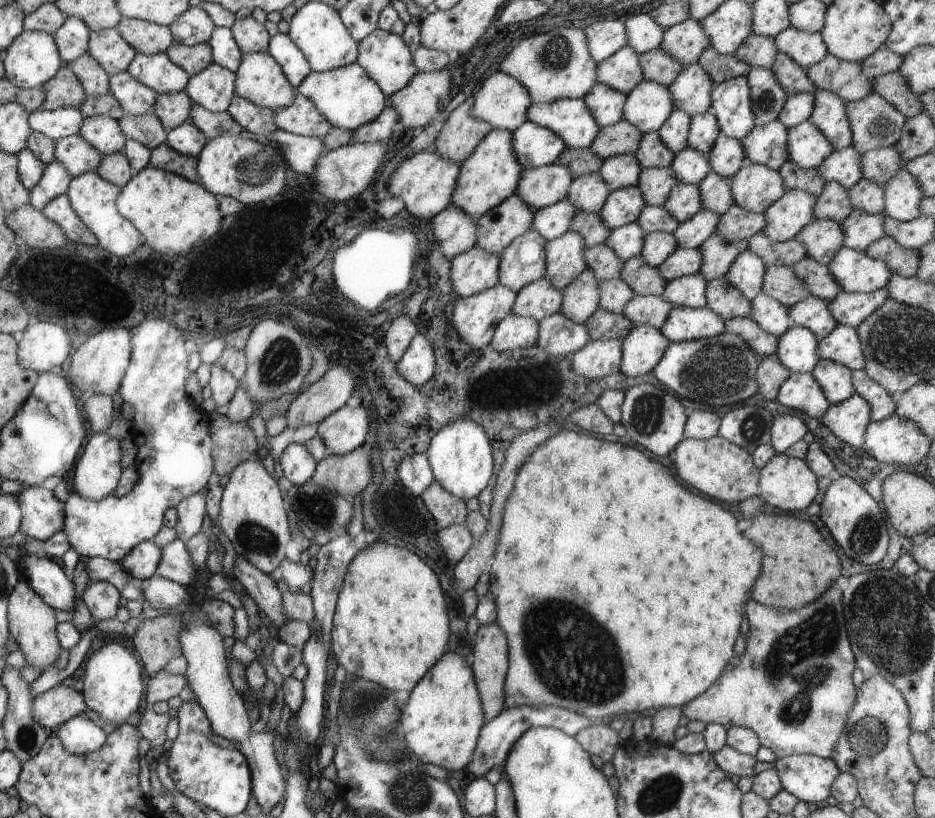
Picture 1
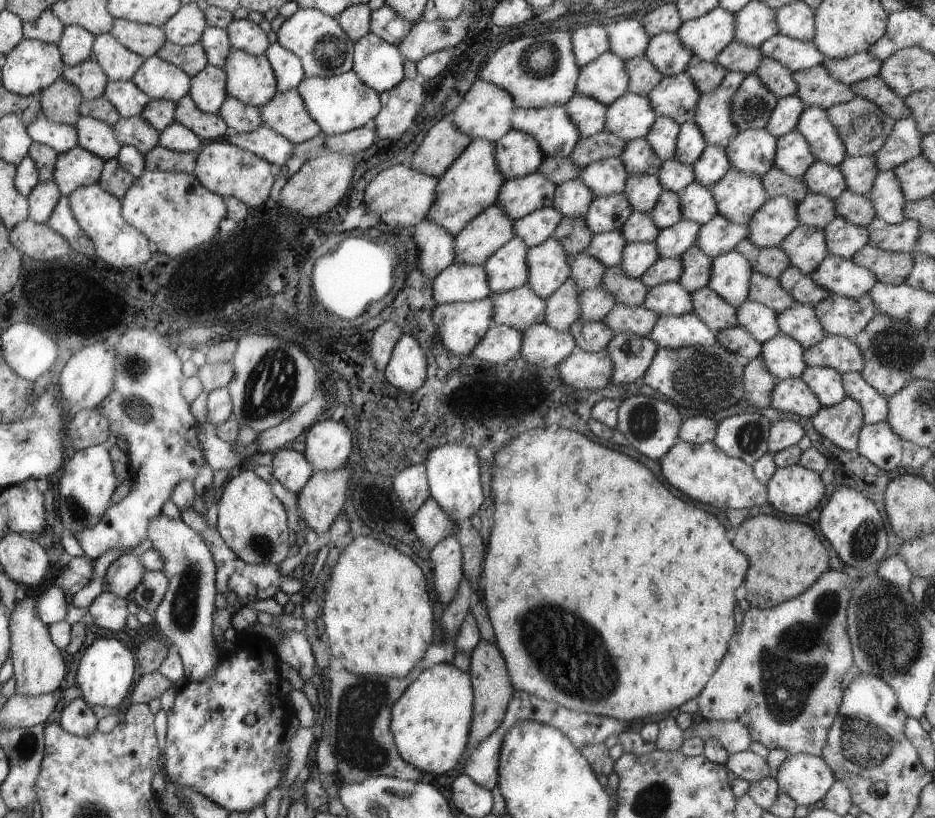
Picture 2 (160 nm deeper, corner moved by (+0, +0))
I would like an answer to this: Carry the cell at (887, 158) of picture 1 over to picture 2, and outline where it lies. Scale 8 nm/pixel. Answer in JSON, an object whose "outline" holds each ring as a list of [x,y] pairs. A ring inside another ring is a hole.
{"outline":[[[874,156],[846,157],[838,168],[844,174],[846,189],[854,194],[868,195],[876,176],[880,174]]]}

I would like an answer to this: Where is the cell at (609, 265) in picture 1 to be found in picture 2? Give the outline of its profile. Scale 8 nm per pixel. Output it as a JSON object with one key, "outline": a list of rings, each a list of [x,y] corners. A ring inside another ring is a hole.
{"outline":[[[580,252],[566,256],[570,268],[572,268],[571,278],[576,280],[578,290],[584,291],[598,287],[602,284],[602,278],[607,273],[607,267],[592,258],[592,254]]]}

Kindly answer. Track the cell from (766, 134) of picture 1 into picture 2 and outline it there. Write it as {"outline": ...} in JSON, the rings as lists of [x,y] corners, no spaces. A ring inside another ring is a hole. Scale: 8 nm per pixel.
{"outline":[[[766,128],[746,129],[731,138],[726,154],[733,169],[762,177],[774,167],[776,144],[776,136]]]}

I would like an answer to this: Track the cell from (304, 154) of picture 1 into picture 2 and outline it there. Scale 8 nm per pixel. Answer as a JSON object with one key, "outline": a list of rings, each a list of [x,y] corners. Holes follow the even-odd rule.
{"outline":[[[265,125],[246,134],[233,132],[228,136],[228,142],[280,167],[286,166],[287,161],[294,156],[294,148],[296,148],[294,142],[290,142],[288,138],[280,136],[278,132]]]}

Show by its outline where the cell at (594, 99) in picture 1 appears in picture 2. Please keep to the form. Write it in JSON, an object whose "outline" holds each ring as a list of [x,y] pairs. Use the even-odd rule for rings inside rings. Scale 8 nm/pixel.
{"outline":[[[576,93],[574,98],[570,98],[570,102],[566,102],[564,108],[582,138],[605,131],[608,106],[604,106],[602,102],[586,94]]]}

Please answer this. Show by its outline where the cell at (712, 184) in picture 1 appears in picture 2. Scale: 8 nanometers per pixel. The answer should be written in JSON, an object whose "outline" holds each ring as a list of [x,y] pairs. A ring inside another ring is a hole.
{"outline":[[[692,182],[681,194],[682,219],[707,224],[717,216],[716,200],[708,186]]]}

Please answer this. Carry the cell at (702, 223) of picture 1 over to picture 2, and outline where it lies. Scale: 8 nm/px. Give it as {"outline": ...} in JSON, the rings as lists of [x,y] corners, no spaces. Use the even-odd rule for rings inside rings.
{"outline":[[[681,220],[662,230],[656,238],[656,248],[660,258],[679,258],[696,244],[702,225],[692,220]]]}

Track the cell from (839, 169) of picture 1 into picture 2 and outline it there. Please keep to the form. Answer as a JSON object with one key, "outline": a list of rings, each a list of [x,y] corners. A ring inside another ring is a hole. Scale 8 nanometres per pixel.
{"outline":[[[814,162],[802,178],[810,192],[828,196],[832,200],[838,198],[846,190],[844,174],[840,172],[840,168],[826,162]]]}

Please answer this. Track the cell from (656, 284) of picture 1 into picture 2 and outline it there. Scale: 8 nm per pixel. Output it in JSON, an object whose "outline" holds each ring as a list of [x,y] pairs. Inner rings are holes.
{"outline":[[[620,266],[608,267],[602,278],[602,288],[606,288],[616,302],[626,306],[641,306],[650,288],[646,288],[640,278],[630,278]]]}

